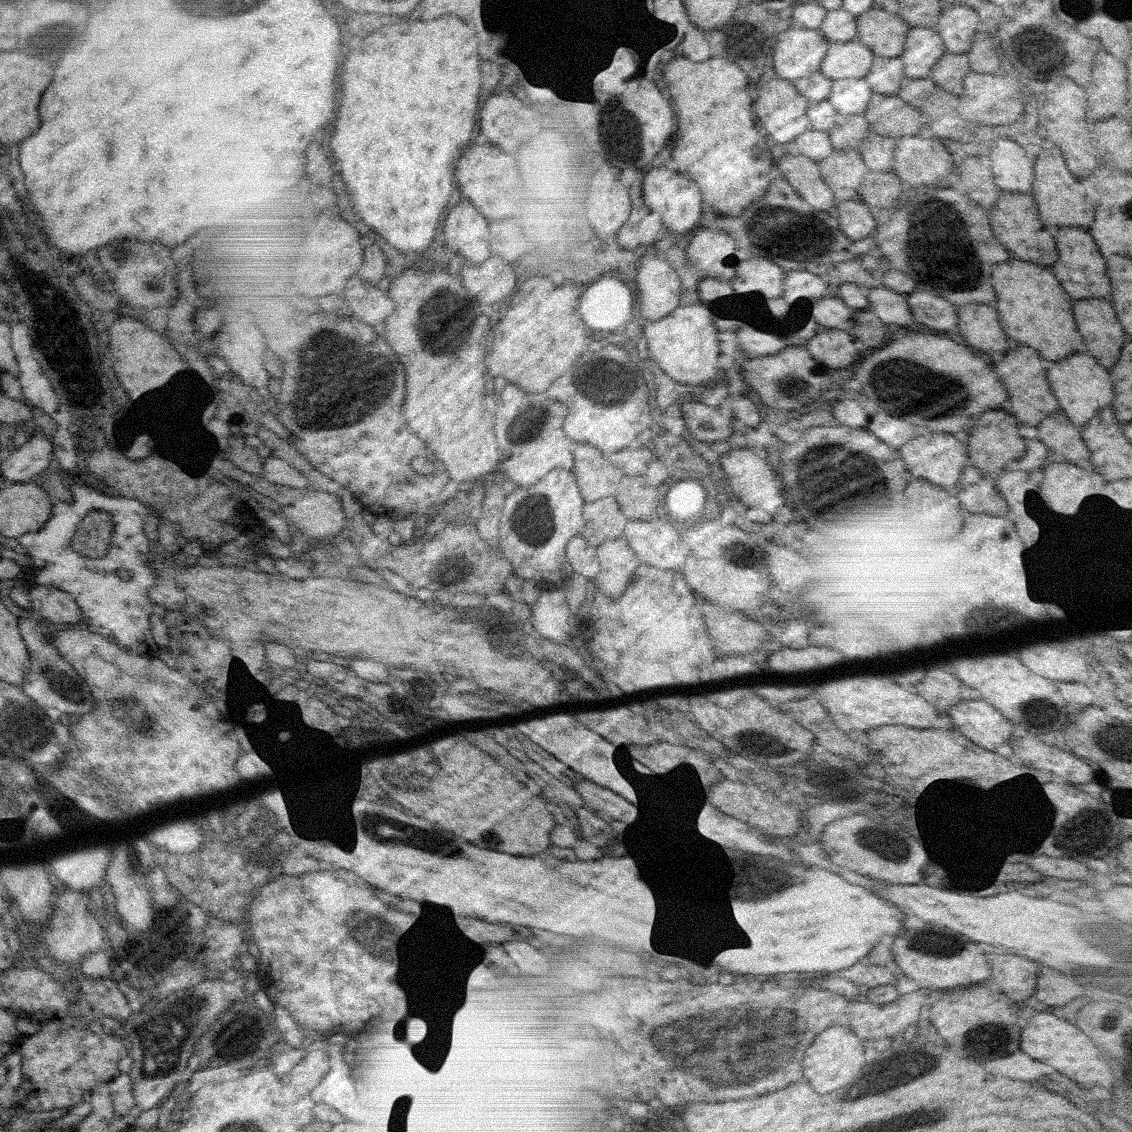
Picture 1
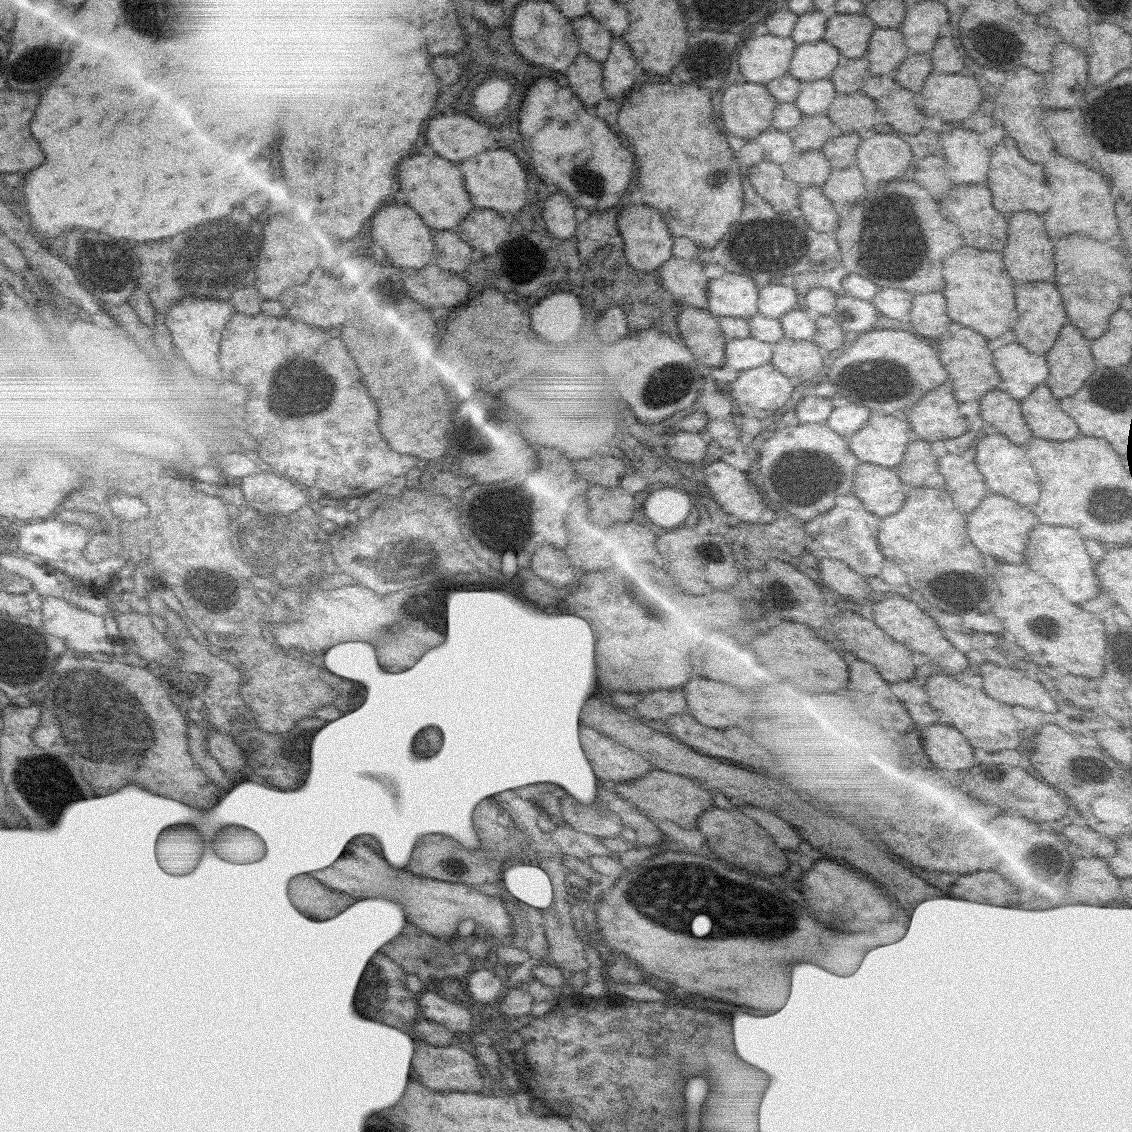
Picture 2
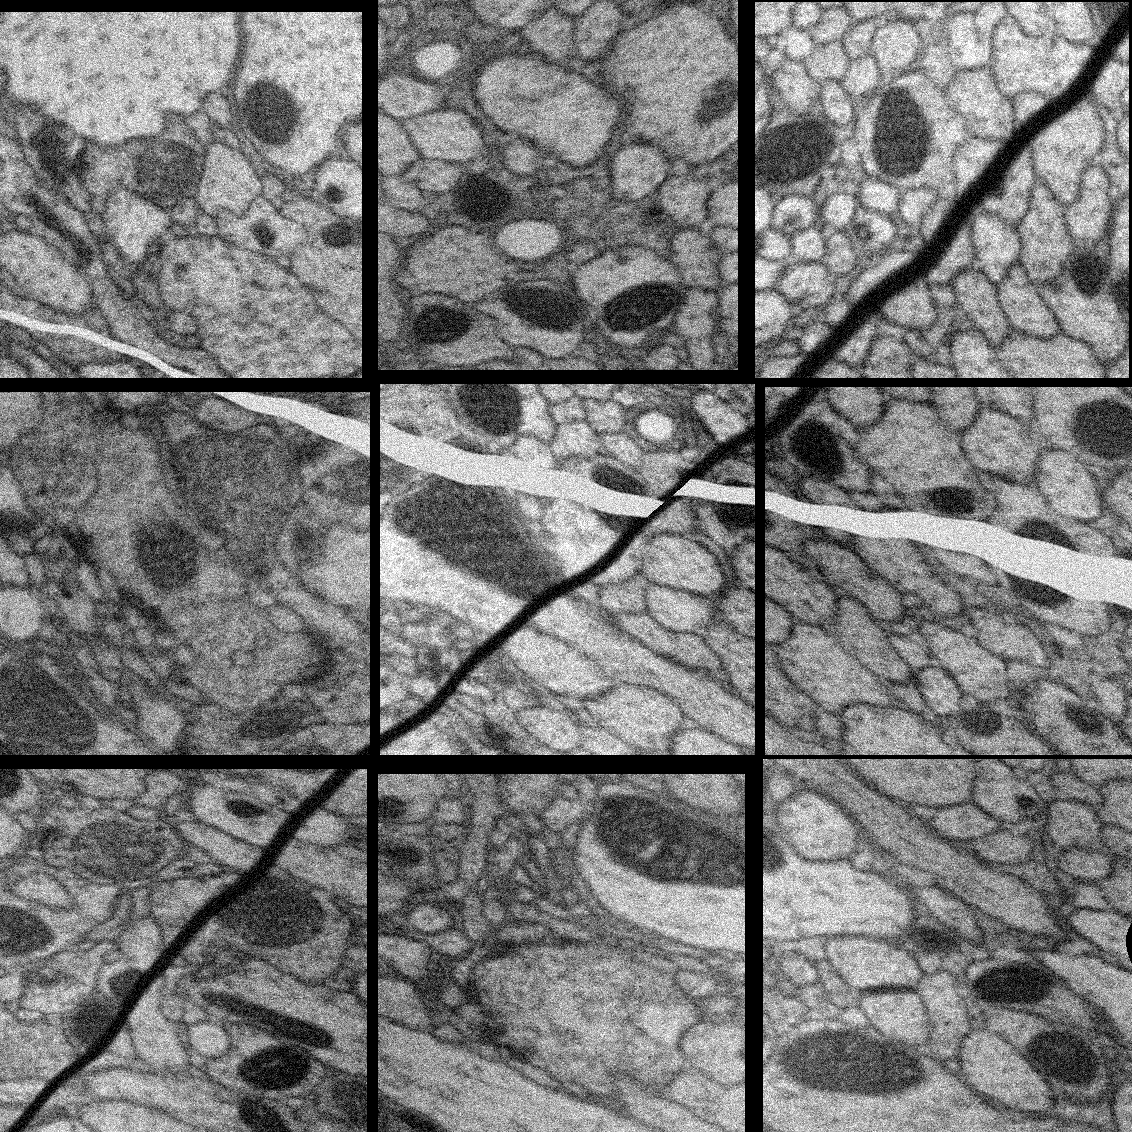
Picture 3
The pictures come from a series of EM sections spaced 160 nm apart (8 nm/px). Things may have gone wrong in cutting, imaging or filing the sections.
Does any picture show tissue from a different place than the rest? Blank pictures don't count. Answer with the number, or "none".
none

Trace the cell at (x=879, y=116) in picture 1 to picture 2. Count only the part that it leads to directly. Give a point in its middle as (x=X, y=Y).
(x=855, y=113)

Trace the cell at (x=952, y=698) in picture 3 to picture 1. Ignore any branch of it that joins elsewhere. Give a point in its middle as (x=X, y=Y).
(x=975, y=718)

